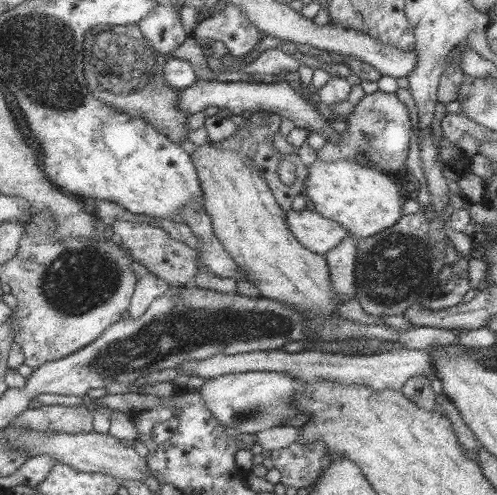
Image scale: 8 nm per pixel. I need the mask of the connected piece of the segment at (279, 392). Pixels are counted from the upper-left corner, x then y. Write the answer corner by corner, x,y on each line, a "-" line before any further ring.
229,373
206,380
199,392
202,394
202,402
222,426
236,429
240,434
248,436
282,426
284,420
296,417
299,413
290,399
301,384
299,379
287,373

